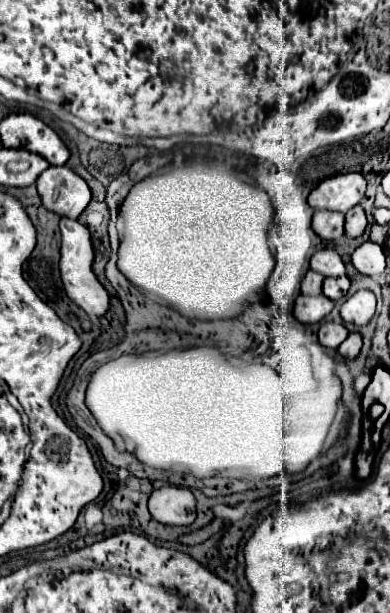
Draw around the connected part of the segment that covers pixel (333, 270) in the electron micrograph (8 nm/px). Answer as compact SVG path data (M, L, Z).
M318 250L314 252L314 256L310 258L310 268L318 274L322 274L324 278L328 276L342 276L344 274L344 262L338 256L336 250Z

